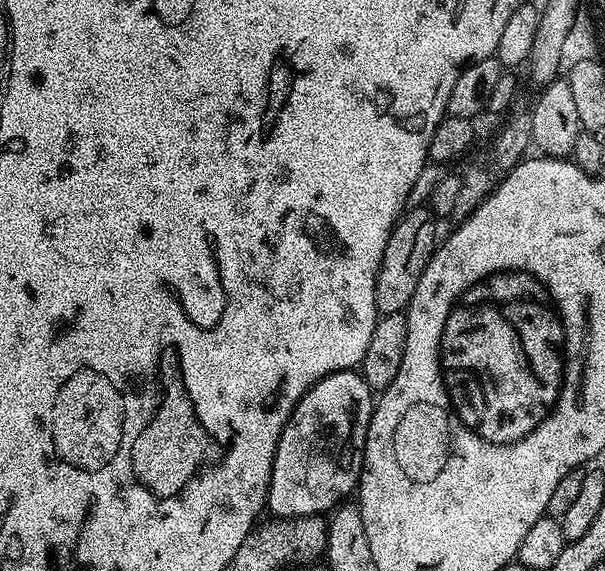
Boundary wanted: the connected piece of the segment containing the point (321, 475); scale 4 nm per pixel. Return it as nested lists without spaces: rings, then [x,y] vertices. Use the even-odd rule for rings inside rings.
[[[359,370],[335,371],[326,377],[322,377],[310,390],[303,395],[298,402],[296,408],[292,411],[292,415],[286,421],[286,425],[282,429],[282,437],[278,437],[278,449],[274,453],[274,465],[270,473],[270,485],[268,486],[267,510],[278,519],[297,519],[298,517],[306,517],[307,515],[323,516],[325,513],[331,513],[349,498],[348,495],[357,490],[360,481],[360,470],[364,464],[364,442],[366,441],[366,433],[368,426],[372,420],[372,409],[374,406],[374,393],[366,385],[364,376]]]

